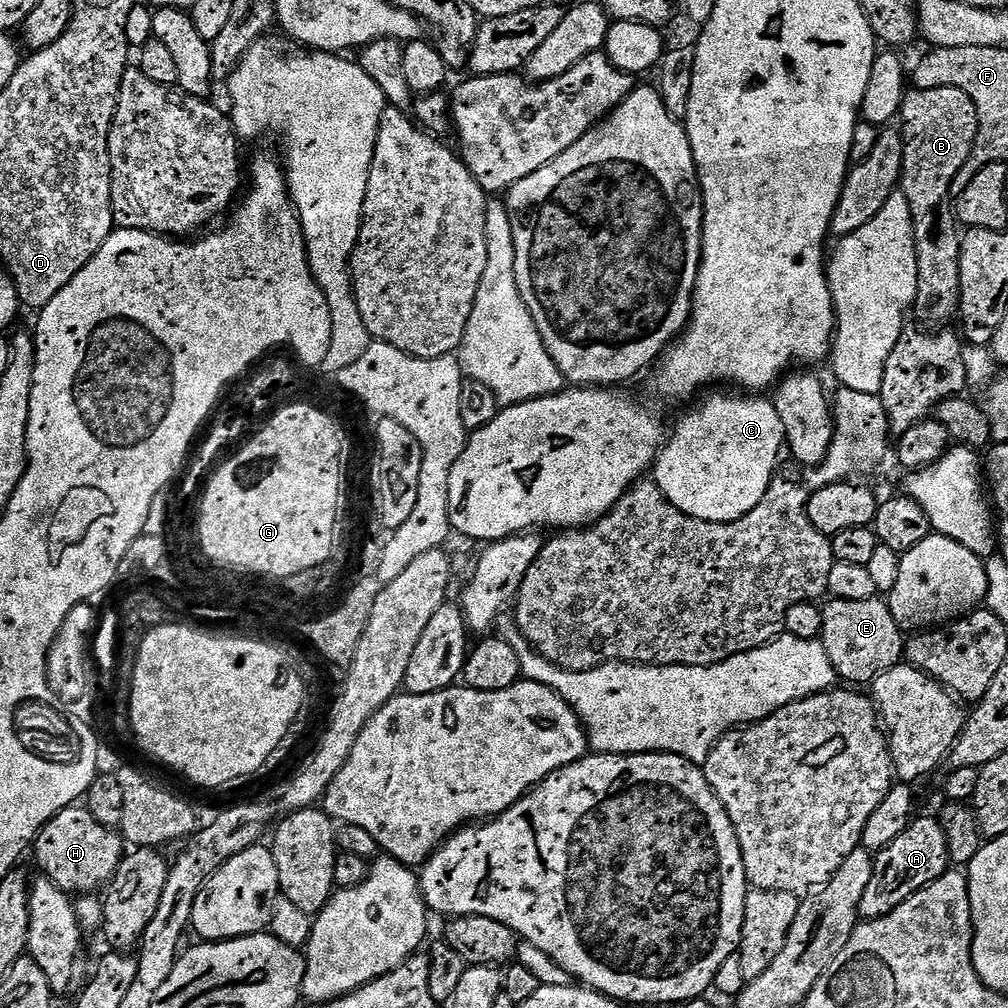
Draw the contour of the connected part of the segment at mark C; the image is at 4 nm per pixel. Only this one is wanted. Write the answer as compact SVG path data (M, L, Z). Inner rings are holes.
M716 390L708 395L693 412L677 422L673 432L671 429L656 459L654 479L662 494L682 514L729 524L750 514L772 485L777 475L776 459L780 448L782 452L785 447L782 418L778 418L771 399L760 400L764 398L756 394Z

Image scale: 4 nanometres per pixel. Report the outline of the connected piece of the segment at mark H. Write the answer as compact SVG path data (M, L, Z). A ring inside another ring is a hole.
M84 806L62 810L36 836L34 853L44 867L43 875L53 880L69 894L96 894L111 881L120 861L126 855L126 844L121 833L107 828L94 818Z

